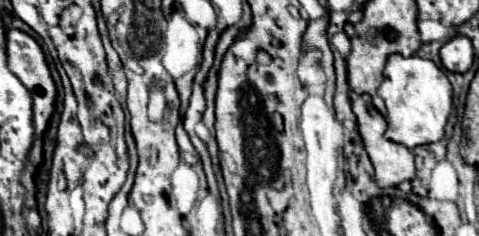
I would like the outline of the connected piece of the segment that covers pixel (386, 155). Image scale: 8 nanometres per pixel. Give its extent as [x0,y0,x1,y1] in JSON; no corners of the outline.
[352,94,416,188]

